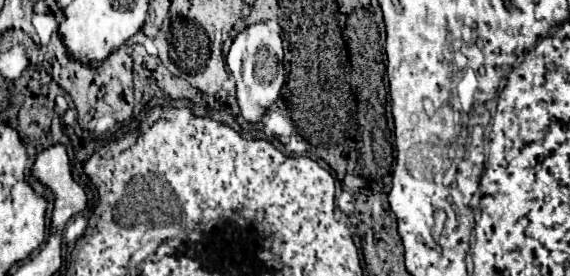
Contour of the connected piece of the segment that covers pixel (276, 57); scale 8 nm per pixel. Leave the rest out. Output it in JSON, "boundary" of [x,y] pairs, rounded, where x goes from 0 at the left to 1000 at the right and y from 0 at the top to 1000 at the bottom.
{"boundary":[[[467,83],[439,91],[411,141],[400,185],[400,243],[414,286],[414,366],[421,409],[435,446],[456,446],[467,395],[474,395],[488,366],[491,322],[498,308],[495,207],[495,141],[488,120],[474,112]]]}

